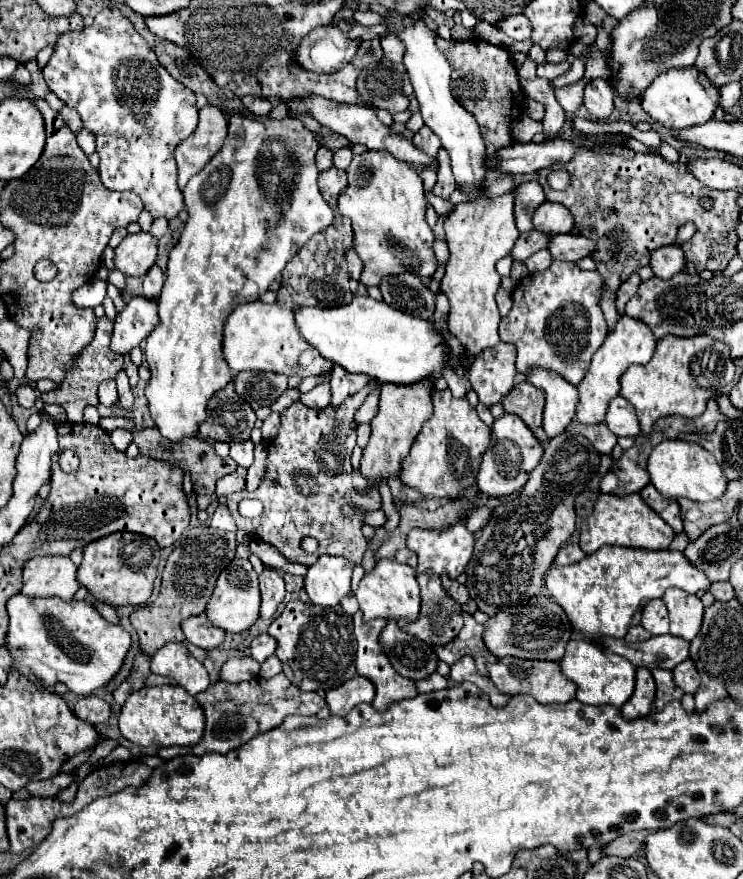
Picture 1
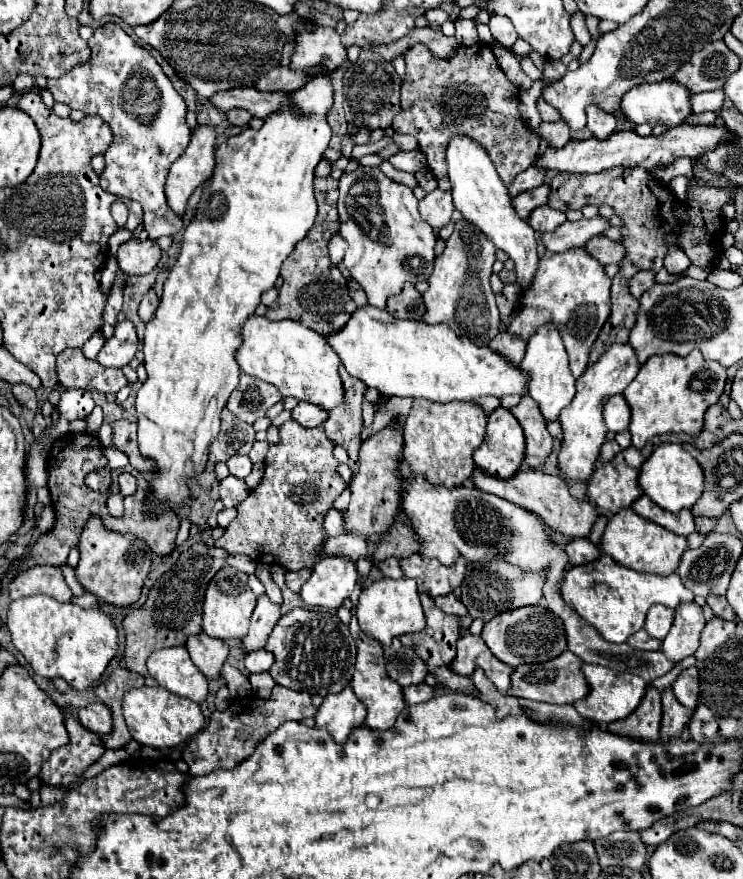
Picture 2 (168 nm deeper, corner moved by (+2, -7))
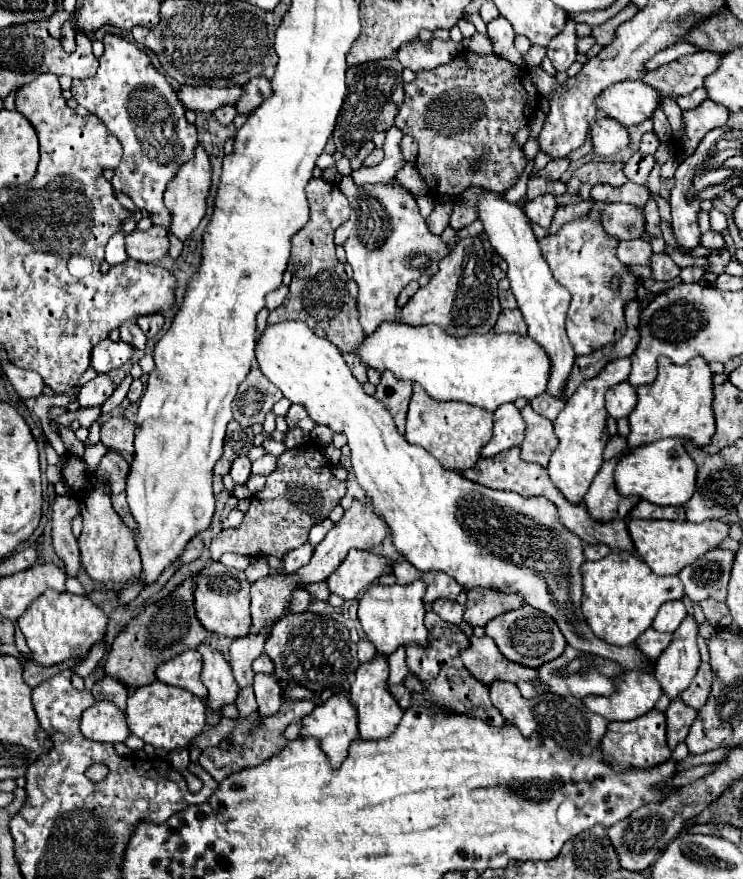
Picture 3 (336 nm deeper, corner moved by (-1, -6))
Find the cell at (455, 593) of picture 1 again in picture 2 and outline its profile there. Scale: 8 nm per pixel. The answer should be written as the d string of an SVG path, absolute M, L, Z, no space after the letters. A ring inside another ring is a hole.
M447 594L447 596L437 596L435 598L437 608L441 608L445 614L455 614L455 616L465 616L467 608L461 600L455 598L455 594Z

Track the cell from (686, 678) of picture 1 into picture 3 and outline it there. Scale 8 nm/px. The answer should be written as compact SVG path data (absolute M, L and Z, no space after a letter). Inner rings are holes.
M702 663L700 669L698 669L698 673L696 673L696 677L692 679L690 687L680 697L682 697L682 701L688 707L692 707L692 709L698 711L700 707L704 707L710 689L712 689L712 669L710 669L708 663Z

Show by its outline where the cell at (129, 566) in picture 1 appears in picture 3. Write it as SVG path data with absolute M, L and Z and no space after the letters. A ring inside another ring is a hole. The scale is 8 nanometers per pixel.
M96 481L92 491L86 495L82 503L82 533L78 537L80 553L82 553L82 567L94 581L116 581L116 583L128 583L134 581L142 571L140 551L134 541L134 533L128 529L128 525L122 525L122 517L114 511L110 501L110 489L106 481Z

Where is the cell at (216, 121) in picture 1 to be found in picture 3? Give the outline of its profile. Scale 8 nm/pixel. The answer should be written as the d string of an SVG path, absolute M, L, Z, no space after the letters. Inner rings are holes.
M202 147L196 149L196 157L192 161L188 161L186 165L180 167L180 171L176 173L176 177L168 183L168 189L164 193L164 205L168 207L168 211L172 213L172 223L170 223L170 233L176 235L180 241L186 241L186 237L198 227L198 223L202 221L204 213L206 213L206 199L210 193L210 185L212 185L212 167L210 167L210 159L206 155L206 151Z

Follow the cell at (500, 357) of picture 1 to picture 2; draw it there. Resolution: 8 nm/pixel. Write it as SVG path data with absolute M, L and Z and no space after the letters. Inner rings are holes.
M499 332L493 338L493 342L489 342L489 348L497 350L513 366L519 366L521 358L525 356L525 342L521 338L517 338L517 336L511 336L511 334L505 334L505 332Z

